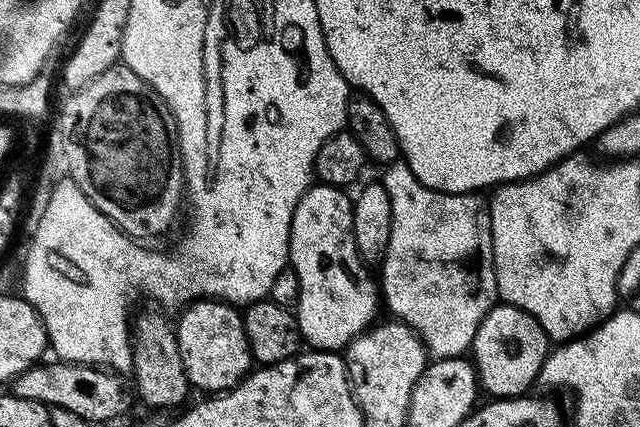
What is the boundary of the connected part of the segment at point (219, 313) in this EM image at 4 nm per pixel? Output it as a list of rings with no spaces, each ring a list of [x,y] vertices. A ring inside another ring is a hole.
[[[218,299],[192,301],[178,314],[175,334],[187,381],[207,395],[225,393],[238,385],[253,369],[251,348],[245,335],[243,314],[236,306]],[[183,313],[183,314],[182,314]]]

